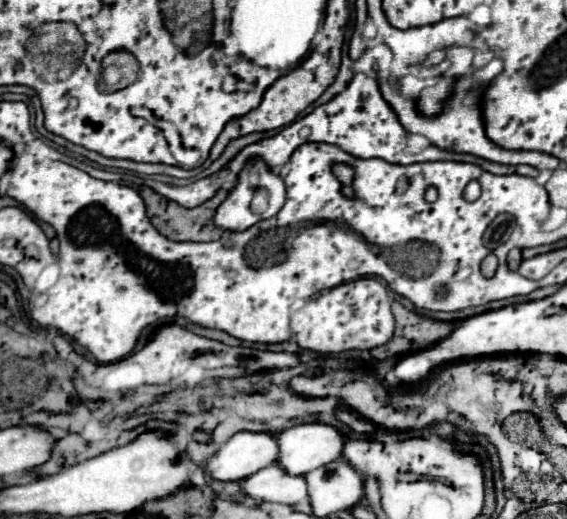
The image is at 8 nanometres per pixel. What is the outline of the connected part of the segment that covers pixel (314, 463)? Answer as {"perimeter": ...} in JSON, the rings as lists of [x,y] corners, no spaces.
{"perimeter":[[[302,423],[294,425],[278,435],[278,465],[284,467],[290,475],[306,475],[322,465],[328,465],[330,461],[342,457],[342,447],[344,447],[344,437],[342,433],[326,423]]]}

